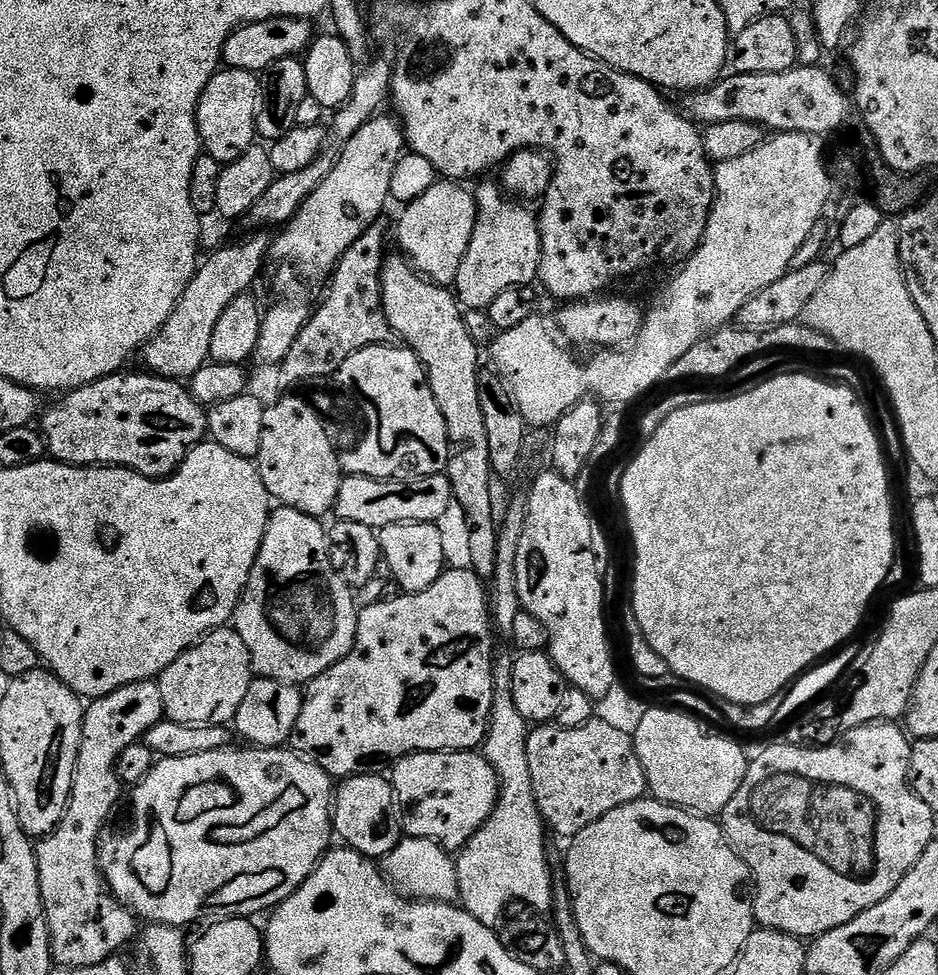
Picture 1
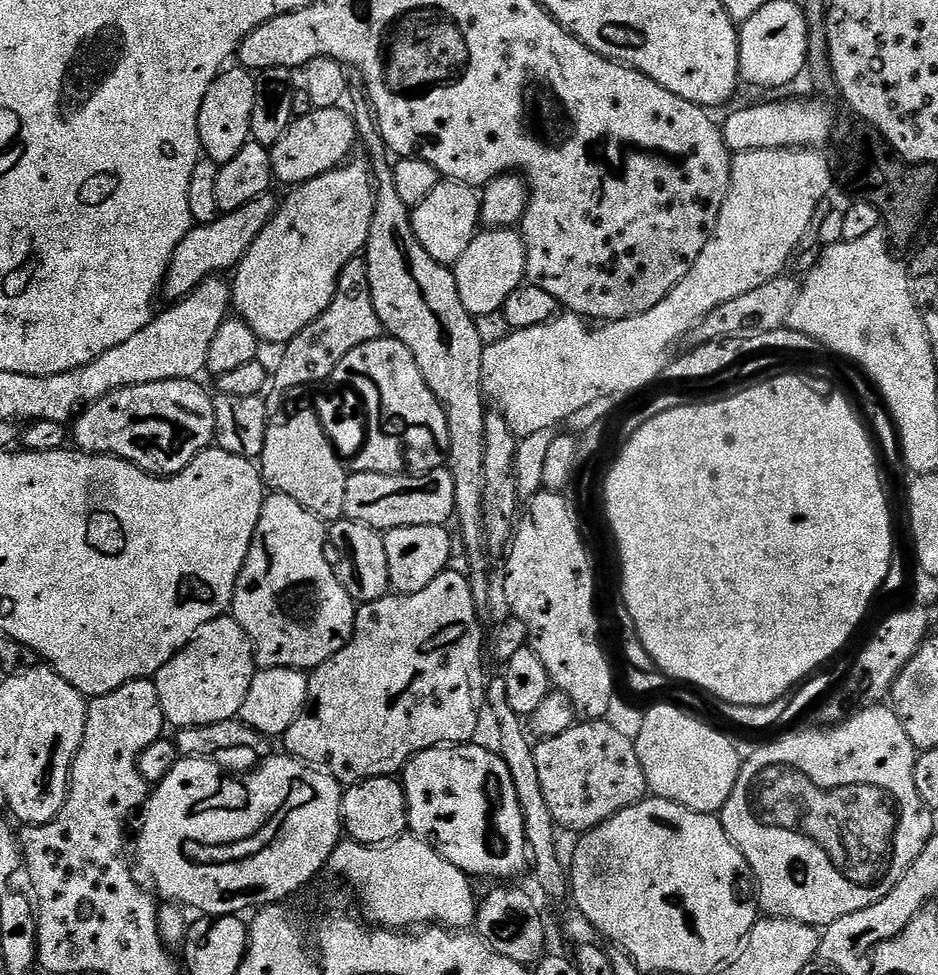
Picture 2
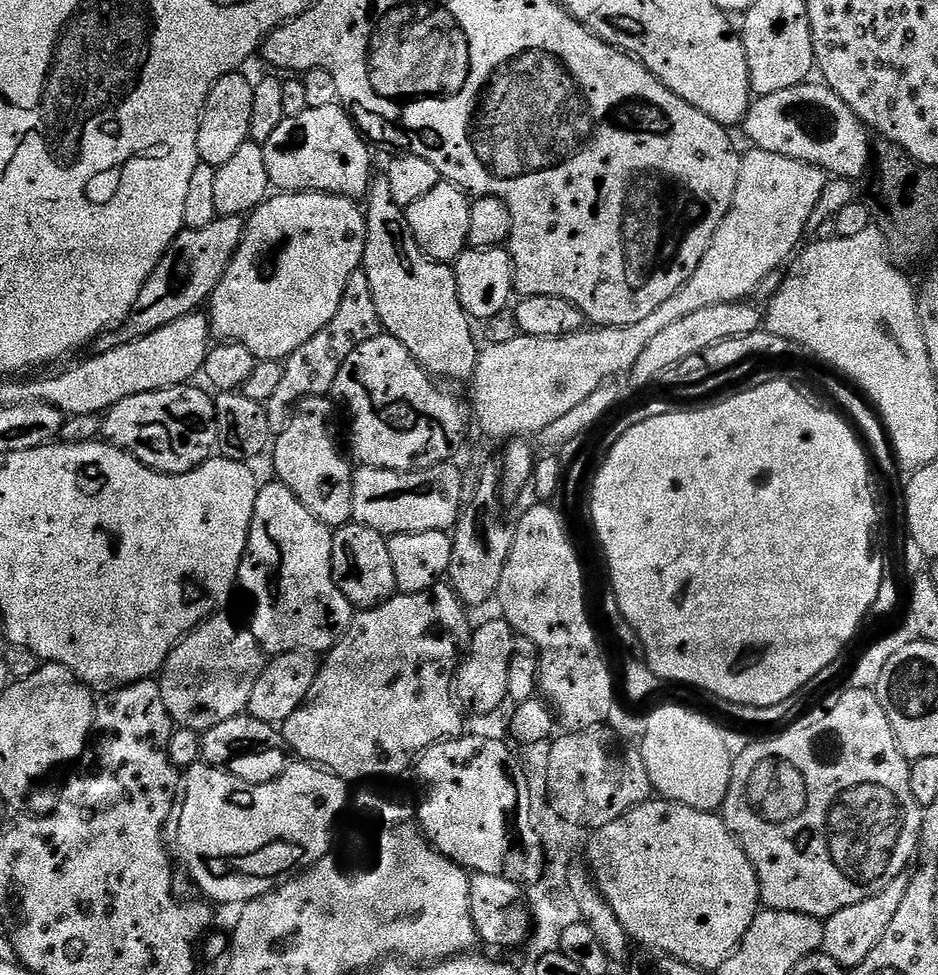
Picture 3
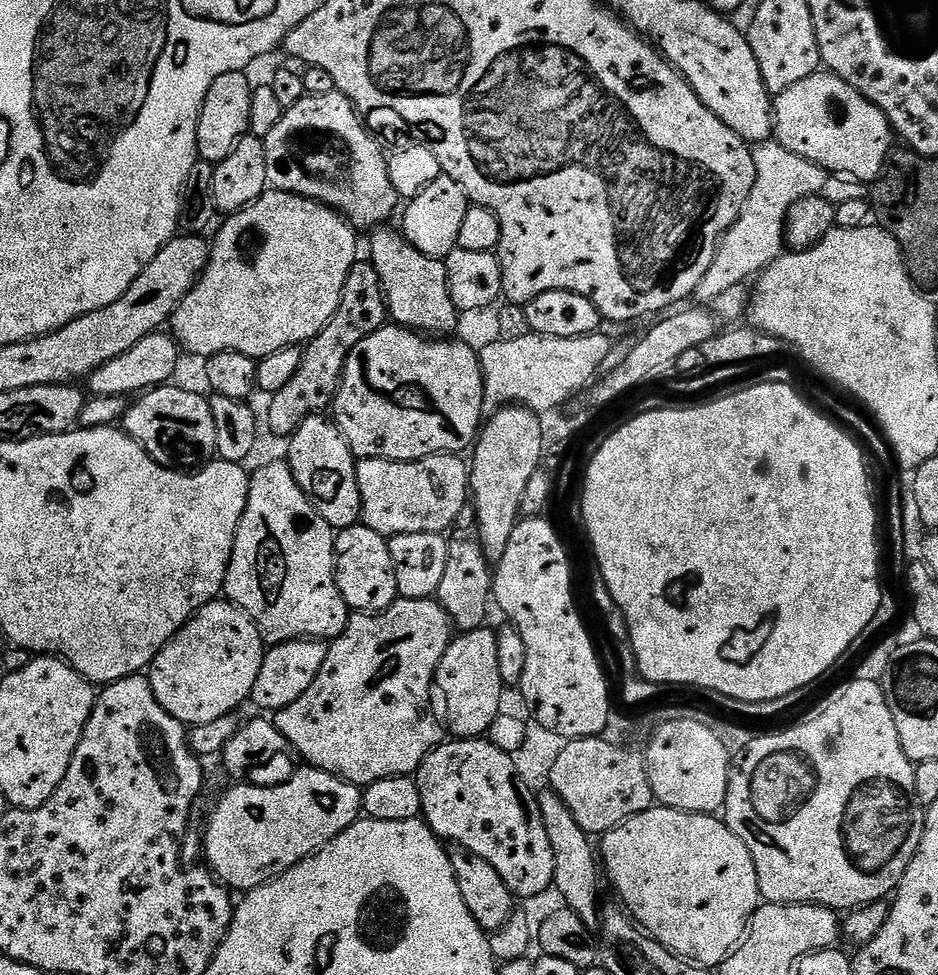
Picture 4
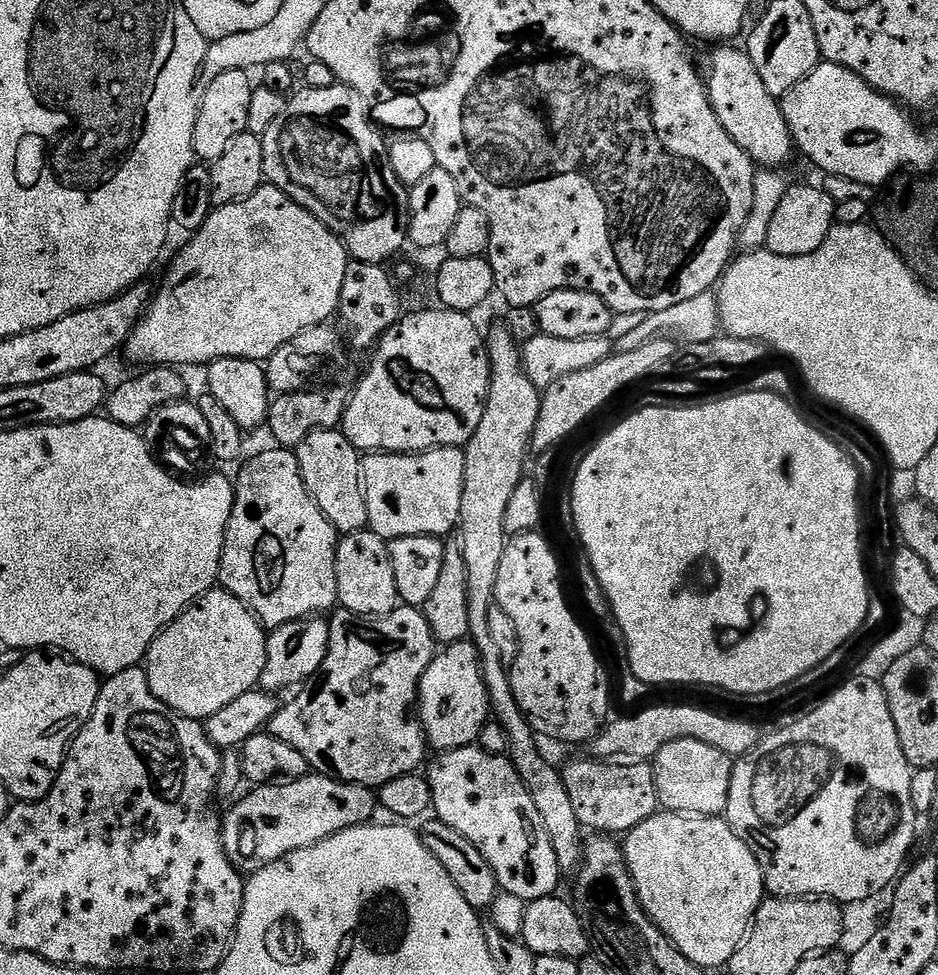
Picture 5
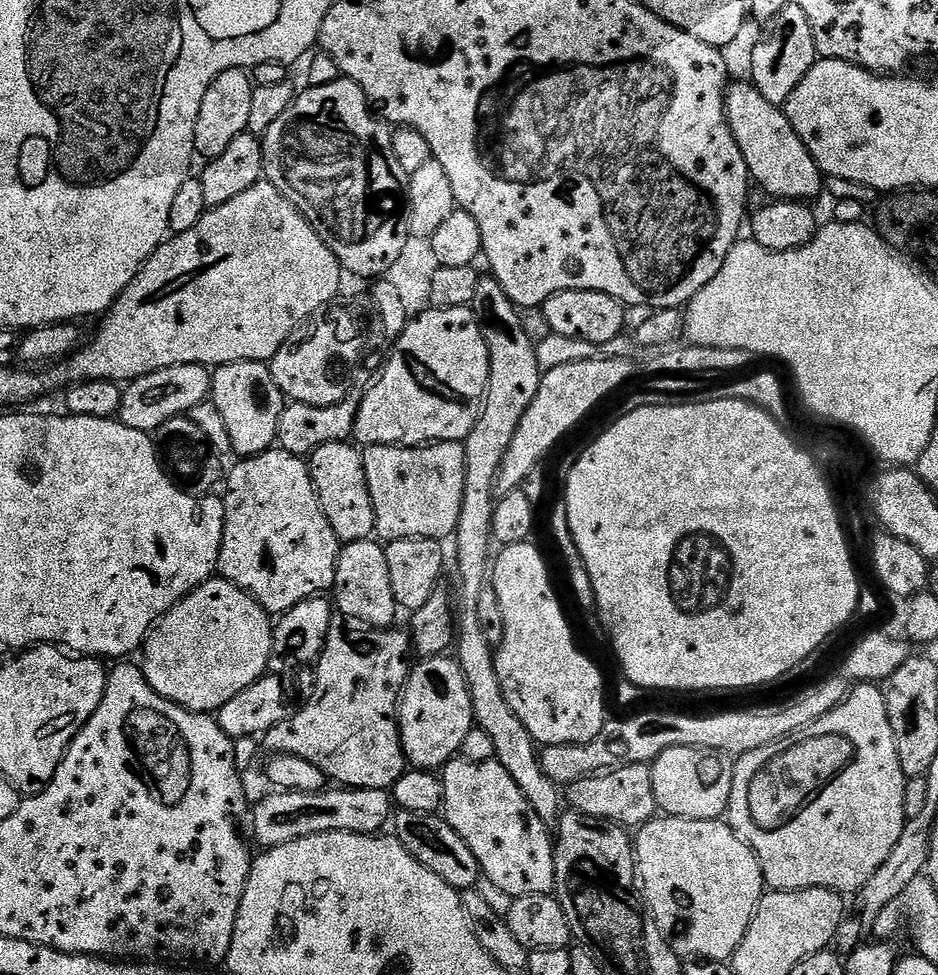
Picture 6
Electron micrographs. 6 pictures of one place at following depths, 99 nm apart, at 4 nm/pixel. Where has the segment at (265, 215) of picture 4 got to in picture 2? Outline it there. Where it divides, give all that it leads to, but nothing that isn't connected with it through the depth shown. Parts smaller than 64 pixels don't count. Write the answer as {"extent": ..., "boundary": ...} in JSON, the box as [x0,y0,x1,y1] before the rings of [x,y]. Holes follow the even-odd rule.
{"extent":[231,159,376,346],"boundary":[[[349,159],[333,172],[322,174],[305,184],[295,185],[285,200],[279,201],[276,213],[270,218],[266,230],[254,238],[254,246],[246,250],[231,277],[232,308],[235,315],[245,320],[254,334],[265,345],[283,346],[306,330],[324,313],[336,293],[336,283],[342,266],[361,255],[368,247],[370,222],[374,218],[376,189],[372,186],[372,169],[367,159]]]}

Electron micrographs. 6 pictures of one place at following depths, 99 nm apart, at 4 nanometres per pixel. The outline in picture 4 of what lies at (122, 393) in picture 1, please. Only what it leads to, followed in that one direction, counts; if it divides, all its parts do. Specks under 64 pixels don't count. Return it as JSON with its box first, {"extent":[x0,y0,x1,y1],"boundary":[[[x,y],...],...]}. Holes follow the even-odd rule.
{"extent":[122,387,216,470],"boundary":[[[172,387],[154,388],[133,399],[124,414],[122,428],[164,467],[196,470],[216,456],[214,414],[210,410],[210,399],[188,388]]]}

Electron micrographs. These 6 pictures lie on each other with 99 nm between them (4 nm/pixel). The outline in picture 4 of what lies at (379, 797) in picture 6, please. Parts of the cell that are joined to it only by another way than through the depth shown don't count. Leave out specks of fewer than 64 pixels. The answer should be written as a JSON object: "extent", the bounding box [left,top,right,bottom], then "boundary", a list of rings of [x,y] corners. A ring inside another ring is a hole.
{"extent":[203,766,362,893],"boundary":[[[304,766],[301,769],[301,772],[294,773],[285,784],[276,784],[273,788],[259,788],[258,785],[252,784],[253,782],[237,783],[235,786],[232,786],[236,788],[230,789],[220,801],[215,801],[208,818],[208,828],[205,830],[203,859],[206,861],[212,875],[218,878],[219,883],[232,890],[240,888],[239,891],[241,893],[250,892],[252,889],[265,884],[267,880],[273,880],[275,876],[280,876],[286,870],[290,870],[295,864],[302,862],[308,856],[313,856],[319,848],[329,844],[338,834],[342,834],[350,825],[355,824],[357,820],[361,819],[362,792],[357,785],[345,780],[339,780],[337,776],[332,776],[329,772],[323,772],[317,768]]]}

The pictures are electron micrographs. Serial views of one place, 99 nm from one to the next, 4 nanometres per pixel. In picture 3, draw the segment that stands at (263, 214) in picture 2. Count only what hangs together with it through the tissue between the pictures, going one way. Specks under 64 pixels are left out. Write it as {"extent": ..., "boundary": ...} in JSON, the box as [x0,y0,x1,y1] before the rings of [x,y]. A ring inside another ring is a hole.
{"extent":[119,216,245,340],"boundary":[[[217,216],[210,226],[185,228],[178,233],[142,286],[127,320],[119,329],[119,339],[136,340],[139,336],[150,334],[178,318],[203,309],[216,289],[220,275],[228,268],[228,261],[240,245],[245,223],[245,217],[242,216]]]}

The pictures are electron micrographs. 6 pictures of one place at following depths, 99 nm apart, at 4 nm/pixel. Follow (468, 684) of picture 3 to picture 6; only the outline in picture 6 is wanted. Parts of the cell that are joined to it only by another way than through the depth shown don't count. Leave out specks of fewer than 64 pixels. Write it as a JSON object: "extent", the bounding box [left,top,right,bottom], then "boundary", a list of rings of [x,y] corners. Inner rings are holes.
{"extent":[398,654,476,770],"boundary":[[[445,654],[443,656],[430,656],[419,661],[420,665],[413,667],[408,673],[408,681],[404,683],[404,695],[400,697],[400,715],[398,717],[400,722],[400,741],[404,747],[405,761],[413,769],[416,770],[440,770],[449,760],[453,759],[459,753],[462,742],[466,742],[466,734],[470,734],[470,730],[476,723],[474,706],[471,704],[471,694],[467,686],[467,680],[463,676],[463,671],[460,668],[459,660],[453,658],[451,655]]]}

